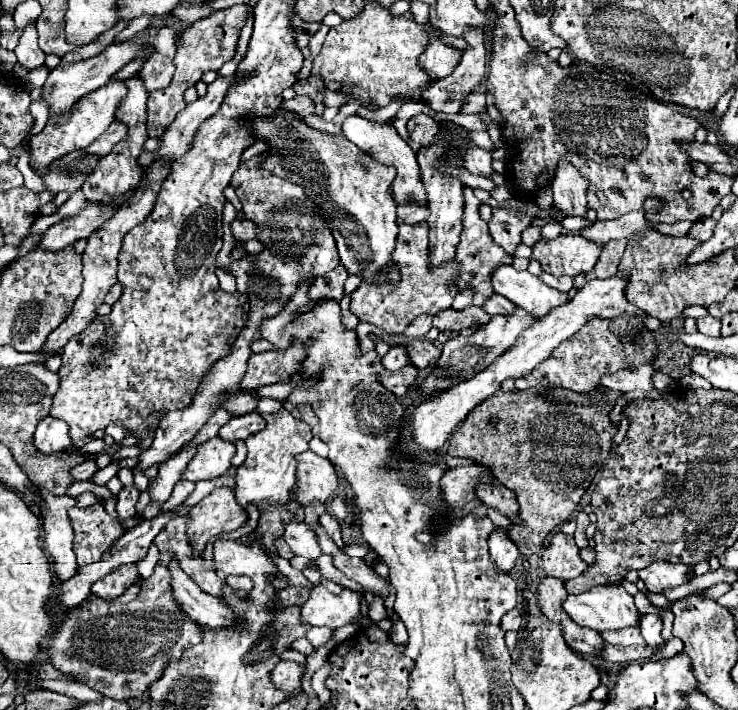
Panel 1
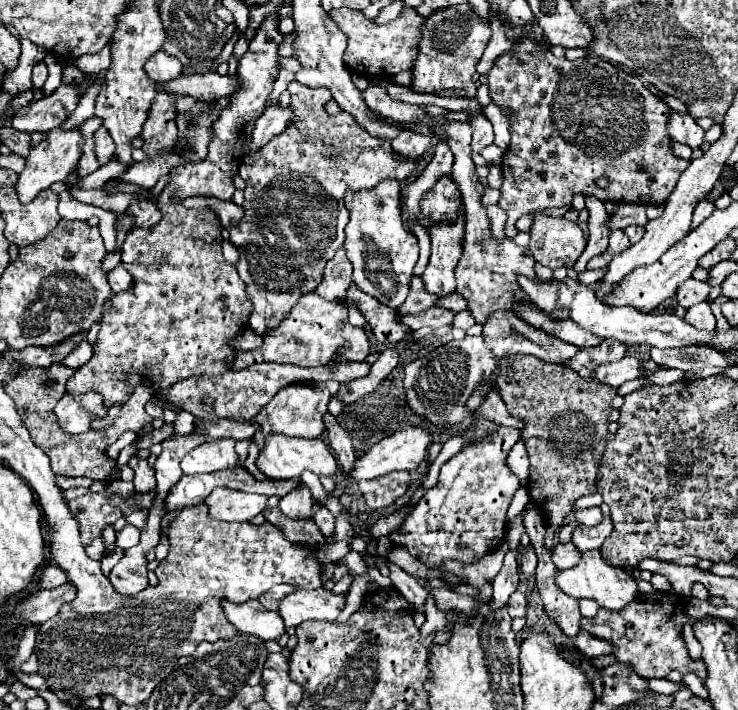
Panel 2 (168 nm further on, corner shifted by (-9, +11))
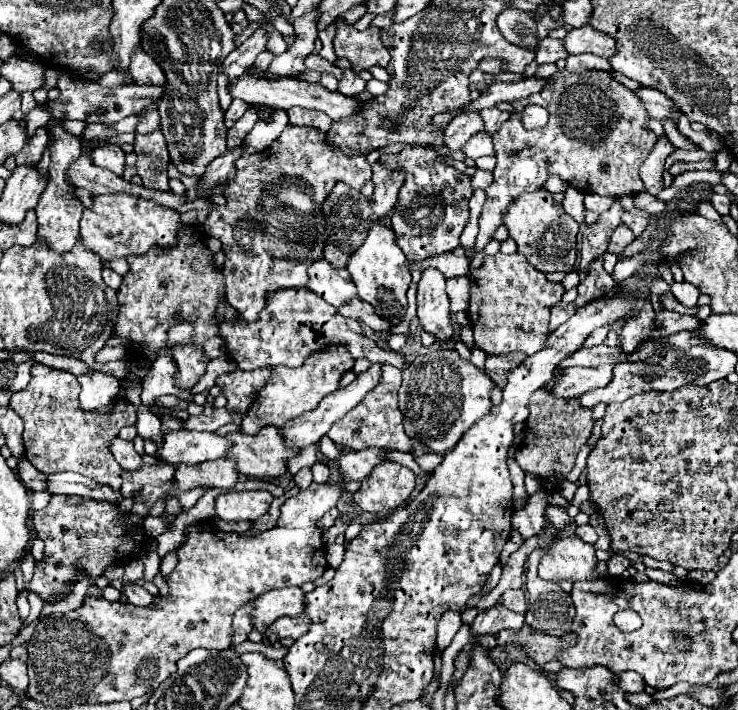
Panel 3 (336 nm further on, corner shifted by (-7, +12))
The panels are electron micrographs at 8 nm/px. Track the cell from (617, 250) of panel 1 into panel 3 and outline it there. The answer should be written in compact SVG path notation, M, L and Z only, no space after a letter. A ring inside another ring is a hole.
M625 224L619 226L612 234L611 242L609 242L609 250L607 250L607 252L616 255L621 254L621 250L624 250L627 245L633 242L633 238L635 238L635 234L633 234Z

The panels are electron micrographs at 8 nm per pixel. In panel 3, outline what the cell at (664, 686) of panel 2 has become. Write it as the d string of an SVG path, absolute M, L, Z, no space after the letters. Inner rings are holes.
M621 672L621 674L617 674L617 678L619 678L619 686L625 692L631 692L631 694L645 692L645 680L641 676L637 676L635 672Z

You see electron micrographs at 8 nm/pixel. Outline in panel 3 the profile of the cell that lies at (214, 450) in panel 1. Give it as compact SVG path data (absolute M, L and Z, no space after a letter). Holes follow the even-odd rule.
M223 456L213 462L203 464L179 464L175 470L175 480L179 480L179 486L183 490L195 488L195 486L213 486L231 490L237 484L237 460Z

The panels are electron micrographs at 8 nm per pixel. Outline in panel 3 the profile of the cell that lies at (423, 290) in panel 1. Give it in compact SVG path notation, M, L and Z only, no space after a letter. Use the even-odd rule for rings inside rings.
M471 112L471 114L457 114L455 120L451 120L451 124L445 128L443 132L443 146L449 150L461 150L465 146L465 142L475 136L477 132L481 132L481 116L479 112Z

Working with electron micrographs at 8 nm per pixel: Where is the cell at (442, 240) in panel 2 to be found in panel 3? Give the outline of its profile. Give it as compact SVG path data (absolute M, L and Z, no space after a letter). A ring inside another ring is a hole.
M427 268L421 274L417 288L417 316L425 332L447 340L453 334L449 318L449 296L445 292L445 276L437 268Z

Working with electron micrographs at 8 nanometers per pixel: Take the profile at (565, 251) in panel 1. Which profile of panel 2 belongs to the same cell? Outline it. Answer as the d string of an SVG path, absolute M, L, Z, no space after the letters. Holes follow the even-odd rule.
M541 213L533 215L529 251L545 267L573 267L579 255L585 251L585 237L577 223L565 217L547 217Z

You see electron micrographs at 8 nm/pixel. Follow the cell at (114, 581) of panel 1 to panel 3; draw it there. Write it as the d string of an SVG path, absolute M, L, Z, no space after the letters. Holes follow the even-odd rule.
M133 582L123 584L123 596L135 606L151 606L153 604L153 596L145 588L141 588Z

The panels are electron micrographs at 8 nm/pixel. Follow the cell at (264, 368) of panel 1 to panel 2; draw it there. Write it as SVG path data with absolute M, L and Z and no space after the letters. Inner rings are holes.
M305 293L299 297L291 313L279 323L279 327L271 329L271 333L263 333L263 345L253 351L237 351L233 369L245 369L255 363L273 361L273 363L291 363L299 367L319 367L329 365L337 357L343 361L365 361L369 355L369 337L365 329L353 327L347 321L347 307L343 303L327 301L317 293Z

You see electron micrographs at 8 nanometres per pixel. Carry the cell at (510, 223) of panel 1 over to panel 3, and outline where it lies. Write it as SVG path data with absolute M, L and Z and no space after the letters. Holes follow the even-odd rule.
M557 70L541 92L513 102L515 112L511 118L493 134L497 166L493 170L493 184L487 188L487 200L479 216L479 234L471 250L459 246L441 256L411 262L413 268L425 270L427 266L437 268L445 278L469 274L469 264L475 254L493 238L495 230L503 224L503 214L513 200L525 192L535 192L545 186L545 180L557 174L567 184L595 192L599 196L621 198L625 194L639 194L645 184L639 176L639 168L657 144L657 136L647 130L647 112L637 94L617 82L605 70L567 72ZM529 104L539 104L549 112L549 122L541 130L527 130L521 122L521 110Z

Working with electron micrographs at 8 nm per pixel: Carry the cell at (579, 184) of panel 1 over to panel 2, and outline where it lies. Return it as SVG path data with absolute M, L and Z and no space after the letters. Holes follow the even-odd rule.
M585 197L585 203L587 203L587 209L591 213L591 217L589 217L589 241L587 241L587 247L585 247L581 259L573 265L573 269L577 273L585 271L589 259L599 255L601 251L605 251L607 241L609 241L609 229L605 229L607 211L605 211L603 201L599 201L597 197Z

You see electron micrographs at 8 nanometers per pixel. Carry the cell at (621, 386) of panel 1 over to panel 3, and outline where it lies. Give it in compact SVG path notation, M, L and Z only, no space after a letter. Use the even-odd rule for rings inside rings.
M573 366L565 368L563 376L557 382L549 382L549 390L553 394L571 398L571 396L581 396L589 390L605 388L613 380L613 366L597 366L597 368L583 368L583 366Z

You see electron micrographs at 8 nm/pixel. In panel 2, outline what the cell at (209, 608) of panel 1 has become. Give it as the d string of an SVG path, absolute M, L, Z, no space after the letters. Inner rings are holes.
M229 601L223 603L227 619L247 635L257 635L263 641L279 639L285 633L283 619L277 611L267 611L259 601L247 601L243 605L233 605Z

